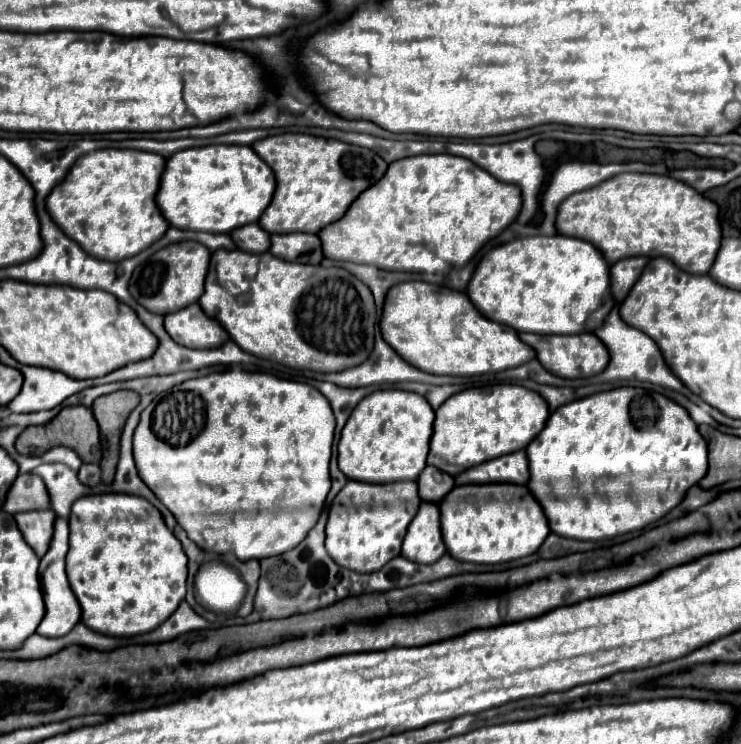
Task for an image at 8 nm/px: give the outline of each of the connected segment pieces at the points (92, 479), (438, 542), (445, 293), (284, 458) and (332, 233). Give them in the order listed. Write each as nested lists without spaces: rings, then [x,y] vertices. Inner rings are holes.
[[[82,464],[82,468],[78,470],[78,478],[82,484],[86,484],[90,488],[100,484],[100,466],[98,464]]]
[[[422,502],[416,518],[408,526],[408,534],[402,544],[402,554],[412,562],[432,564],[446,554],[446,546],[440,534],[440,510],[434,502]]]
[[[402,282],[388,290],[380,332],[400,358],[428,374],[476,376],[500,372],[536,356],[530,346],[520,342],[516,330],[484,318],[464,292],[428,282]]]
[[[230,368],[186,380],[158,394],[142,412],[134,432],[134,460],[146,486],[202,550],[218,554],[234,552],[238,560],[260,560],[292,550],[316,524],[330,490],[328,462],[332,456],[334,426],[332,408],[316,388],[264,372]],[[280,488],[302,488],[302,506],[300,500],[298,506],[286,506],[288,496],[268,494],[280,492]]]
[[[422,154],[394,160],[384,176],[364,190],[346,214],[318,232],[322,252],[330,260],[372,264],[394,272],[450,274],[462,268],[490,238],[498,236],[520,212],[520,188],[496,180],[474,162],[452,154]]]

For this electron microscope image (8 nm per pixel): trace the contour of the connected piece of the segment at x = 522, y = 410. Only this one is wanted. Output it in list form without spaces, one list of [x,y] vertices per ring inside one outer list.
[[[496,384],[486,392],[476,392],[476,388],[462,390],[436,410],[428,464],[458,476],[480,462],[498,458],[500,454],[524,450],[540,434],[548,416],[550,410],[546,400],[538,392],[518,384]]]

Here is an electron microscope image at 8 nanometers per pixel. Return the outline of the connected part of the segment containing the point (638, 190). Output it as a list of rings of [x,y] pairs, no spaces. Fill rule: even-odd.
[[[632,172],[616,174],[616,178],[608,178],[608,182],[604,180],[594,188],[568,196],[558,206],[556,232],[562,236],[580,238],[594,244],[602,252],[608,264],[614,264],[630,256],[648,256],[648,258],[666,256],[672,262],[676,262],[680,270],[688,274],[708,274],[722,240],[714,202],[708,202],[700,192],[692,190],[688,184],[674,180],[670,176],[632,174]]]

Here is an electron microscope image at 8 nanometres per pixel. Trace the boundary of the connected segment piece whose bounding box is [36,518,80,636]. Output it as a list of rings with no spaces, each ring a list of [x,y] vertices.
[[[58,518],[56,526],[54,526],[54,538],[50,542],[48,554],[42,558],[42,564],[40,564],[46,614],[44,614],[42,622],[38,624],[36,632],[44,634],[44,636],[64,636],[72,630],[72,626],[76,626],[76,622],[80,622],[80,604],[76,602],[76,596],[70,590],[70,584],[66,578],[66,562],[64,562],[66,552],[68,552],[68,520]]]

